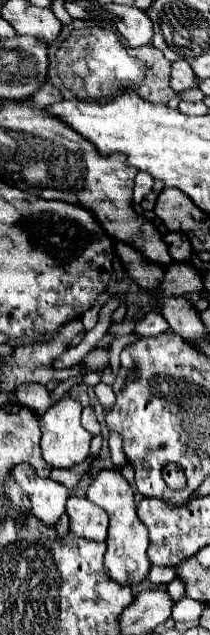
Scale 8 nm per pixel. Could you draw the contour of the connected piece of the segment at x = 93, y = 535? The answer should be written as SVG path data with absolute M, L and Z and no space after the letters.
M81 497L67 499L67 513L71 517L71 531L89 541L105 541L109 517L107 513Z

